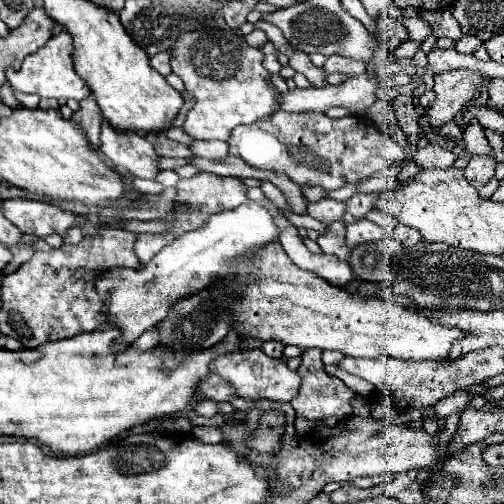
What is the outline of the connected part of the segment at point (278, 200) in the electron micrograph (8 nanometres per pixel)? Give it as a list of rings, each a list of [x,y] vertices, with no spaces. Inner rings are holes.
[[[264,180],[264,182],[262,182],[262,192],[264,192],[266,198],[270,198],[278,208],[282,208],[282,210],[286,208],[286,206],[284,206],[284,204],[286,204],[284,194],[282,194],[282,192],[272,184],[272,182],[266,182],[266,180]]]

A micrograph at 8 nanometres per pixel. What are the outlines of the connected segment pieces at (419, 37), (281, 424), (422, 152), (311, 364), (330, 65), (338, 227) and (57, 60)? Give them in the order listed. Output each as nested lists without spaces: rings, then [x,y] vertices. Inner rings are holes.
[[[402,18],[400,22],[406,26],[410,40],[416,40],[416,42],[422,42],[432,32],[432,26],[420,18]]]
[[[270,410],[260,418],[260,426],[256,436],[248,442],[248,446],[260,454],[274,454],[282,448],[280,438],[286,430],[286,419],[282,412]]]
[[[428,144],[420,148],[412,158],[420,168],[450,168],[456,160],[452,150],[446,150],[438,144]]]
[[[310,348],[302,354],[302,362],[300,362],[300,368],[296,370],[302,378],[302,384],[300,384],[300,390],[298,394],[292,398],[292,408],[296,410],[296,414],[304,420],[310,420],[310,422],[322,422],[330,416],[338,418],[338,420],[344,420],[352,414],[352,406],[350,406],[350,400],[354,398],[354,392],[338,378],[332,378],[330,374],[326,374],[324,370],[324,362],[322,362],[322,352],[316,350],[316,348]]]
[[[330,56],[322,70],[326,74],[332,74],[332,72],[342,72],[346,76],[360,76],[366,72],[366,66],[362,62],[352,62],[350,58],[344,58],[344,56]]]
[[[340,220],[330,224],[328,226],[328,234],[318,238],[318,246],[322,248],[322,252],[334,254],[338,258],[346,258],[350,250],[346,248],[346,242],[344,242],[344,230],[346,230],[346,224],[340,222]]]
[[[60,32],[60,34],[52,36],[38,52],[28,54],[28,58],[24,58],[20,70],[6,68],[6,80],[14,90],[28,92],[28,94],[38,94],[42,98],[84,100],[86,96],[90,96],[88,84],[74,72],[74,66],[72,66],[72,38],[70,38],[68,32]]]

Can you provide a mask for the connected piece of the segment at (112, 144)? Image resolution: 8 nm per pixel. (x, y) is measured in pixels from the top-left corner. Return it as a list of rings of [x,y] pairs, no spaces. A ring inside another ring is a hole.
[[[102,120],[100,150],[124,172],[154,180],[158,174],[158,154],[146,136],[136,132],[120,132],[106,120]]]

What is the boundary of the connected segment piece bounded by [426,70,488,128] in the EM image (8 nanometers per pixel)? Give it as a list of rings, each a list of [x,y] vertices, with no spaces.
[[[450,70],[436,74],[436,98],[426,108],[426,120],[432,128],[444,126],[464,106],[462,102],[476,99],[488,84],[484,76],[472,70]]]

